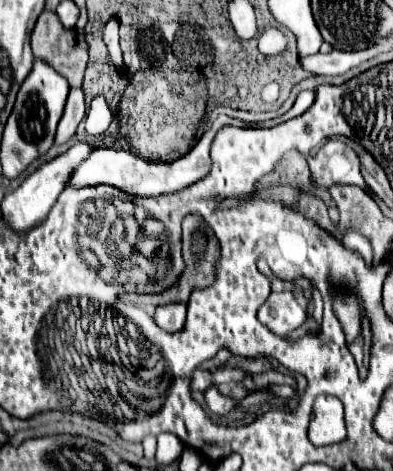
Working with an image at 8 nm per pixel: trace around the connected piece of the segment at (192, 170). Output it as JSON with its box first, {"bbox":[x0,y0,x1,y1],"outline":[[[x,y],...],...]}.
{"bbox":[68,115,232,197],"outline":[[[220,115],[210,125],[210,129],[202,135],[202,139],[196,143],[196,147],[172,163],[152,163],[152,161],[146,161],[126,149],[96,149],[96,151],[92,151],[88,161],[84,161],[84,165],[80,165],[80,169],[76,169],[76,173],[72,175],[68,185],[70,187],[84,187],[84,185],[110,183],[130,195],[142,195],[142,197],[144,195],[168,195],[168,193],[182,191],[184,187],[190,187],[192,183],[204,179],[210,173],[210,167],[212,167],[210,143],[212,143],[216,131],[224,125],[232,125],[232,119],[226,115]]]}

